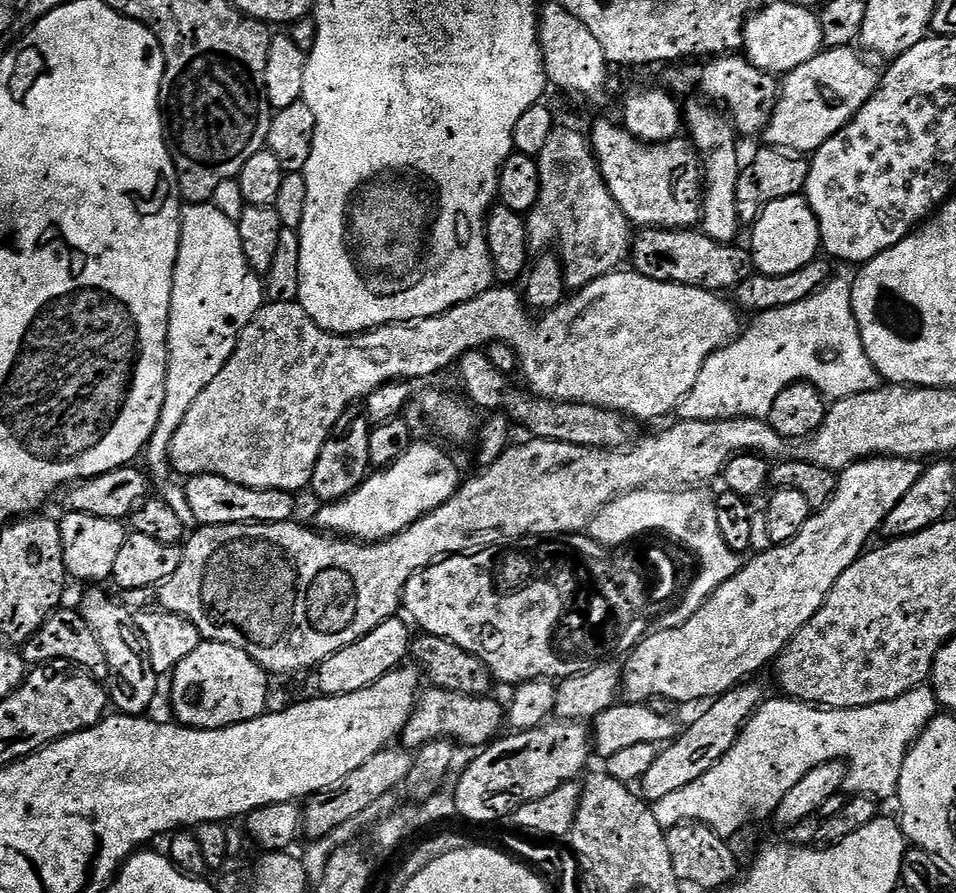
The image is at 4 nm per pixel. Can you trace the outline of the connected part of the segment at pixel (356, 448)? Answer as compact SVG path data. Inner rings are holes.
M363 407L345 408L342 418L334 422L322 450L318 454L318 462L314 462L314 474L310 492L324 504L333 504L336 500L344 500L361 482L367 480L370 469L370 434L373 425L369 424L368 416Z

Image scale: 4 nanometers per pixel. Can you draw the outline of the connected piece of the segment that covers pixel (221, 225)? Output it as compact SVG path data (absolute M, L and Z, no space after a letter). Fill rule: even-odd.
M209 202L207 204L188 204L180 214L180 245L178 246L178 258L176 259L176 269L174 270L174 286L172 287L172 297L170 298L170 318L168 319L168 377L166 378L166 398L162 402L162 414L158 418L158 426L154 430L154 434L148 440L146 449L146 457L148 456L147 471L153 477L156 476L160 480L164 480L170 476L170 442L174 438L174 434L178 434L178 428L182 426L182 418L186 418L186 413L190 411L190 406L194 406L194 402L198 398L198 394L202 394L202 390L206 390L206 386L210 386L210 382L214 382L214 378L218 378L218 374L222 374L222 370L226 366L226 362L230 358L230 354L234 354L238 338L242 334L242 330L250 321L258 314L258 310L263 308L266 303L264 295L264 285L261 277L246 262L246 254L242 254L242 238L238 234L238 226L235 220L226 218L226 214L222 214L222 210L218 210L215 204Z

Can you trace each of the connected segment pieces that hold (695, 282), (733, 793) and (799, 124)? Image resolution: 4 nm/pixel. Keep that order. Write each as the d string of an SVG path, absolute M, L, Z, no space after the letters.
M646 228L633 239L630 249L630 264L646 278L654 278L671 284L689 284L695 288L706 285L708 291L723 293L723 288L735 289L746 278L754 274L752 253L747 247L736 248L735 243L723 244L709 238L705 232L690 228Z
M927 683L918 685L914 690L902 694L898 698L890 698L886 702L874 702L874 706L858 706L857 708L826 708L815 704L804 704L801 700L791 698L779 699L765 699L758 711L752 715L746 722L746 726L740 731L740 737L734 742L734 746L730 746L730 750L726 750L726 754L722 754L722 758L718 762L714 762L714 766L710 766L710 770L706 770L706 774L702 774L702 778L698 778L698 782L690 782L690 786L682 786L682 790L674 790L674 794L669 794L667 798L657 800L651 805L654 818L658 818L658 826L662 826L667 830L684 821L692 821L694 823L704 823L716 831L718 835L725 838L732 838L735 832L742 831L751 822L752 816L758 815L759 812L771 813L776 805L782 802L782 798L786 798L786 794L790 794L790 789L799 780L806 778L806 774L810 774L810 770L814 770L814 766L822 766L831 760L842 760L846 762L843 786L845 793L855 794L857 796L871 796L880 802L883 802L883 800L895 801L900 790L902 762L906 762L906 754L912 749L913 744L916 743L916 739L920 737L925 726L938 714L936 691Z
M852 46L824 48L817 56L810 58L810 62L798 66L798 70L790 70L779 81L776 105L762 133L763 143L811 154L834 138L834 134L845 128L856 117L858 110L866 106L880 85L878 68L876 72L875 66L867 64L863 58Z

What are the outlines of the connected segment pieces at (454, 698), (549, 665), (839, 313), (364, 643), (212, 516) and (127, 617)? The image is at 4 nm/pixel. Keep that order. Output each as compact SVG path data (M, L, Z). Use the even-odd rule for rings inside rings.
M428 686L421 691L412 717L406 722L402 733L403 747L409 750L421 748L431 740L451 740L464 744L487 746L501 735L506 724L506 708L502 703L492 700L491 695L467 696L435 686Z
M477 550L458 556L445 556L428 568L423 568L406 582L404 587L403 611L412 615L411 623L420 627L421 633L429 632L435 636L454 642L454 646L462 646L470 654L482 658L492 671L493 681L511 686L519 686L531 680L547 680L573 676L580 671L572 668L572 664L556 664L556 656L552 656L552 648L546 645L548 628L552 628L552 620L556 620L556 612L564 612L560 605L560 596L556 596L556 588L550 584L540 584L540 588L528 588L524 596L512 596L512 600L500 600L496 592L492 592L492 580L488 580L488 556L483 550Z
M829 279L810 298L794 302L794 306L759 313L753 320L756 321L749 328L747 325L735 340L706 358L702 370L698 370L698 382L694 382L691 394L680 404L680 420L762 420L770 414L774 398L778 398L786 386L801 382L814 385L821 396L832 402L881 387L882 377L862 346L862 334L852 313L852 286L847 279Z
M400 618L383 620L381 624L374 626L374 630L370 630L370 634L358 638L358 642L350 642L350 646L342 646L342 650L330 654L315 673L316 680L320 683L319 691L326 696L354 694L358 690L374 686L378 678L397 671L409 659L414 639L413 633L408 633L409 625L405 624Z
M205 472L187 477L183 489L196 522L203 527L227 524L287 524L295 517L292 515L296 512L297 497L286 490L251 488Z
M92 586L89 588L92 589L85 594L84 601L78 605L78 611L86 622L86 626L90 626L94 630L94 634L102 646L102 654L106 654L106 666L108 667L106 687L111 707L117 713L125 716L145 715L149 711L147 708L156 700L156 680L158 680L158 673L150 666L150 654L146 646L146 638L142 638L142 630L138 630L133 609L119 599L116 599L117 601L111 600L100 589L103 587Z

